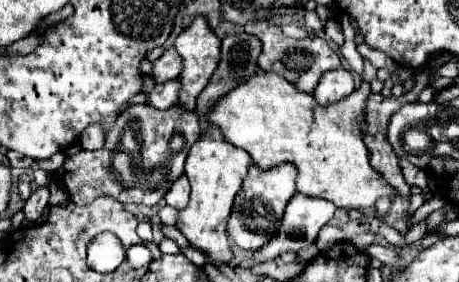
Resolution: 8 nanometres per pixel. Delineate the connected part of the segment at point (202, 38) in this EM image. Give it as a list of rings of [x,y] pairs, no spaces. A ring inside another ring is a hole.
[[[195,17],[193,23],[175,39],[175,49],[183,59],[183,69],[179,73],[181,91],[179,91],[179,101],[177,101],[183,111],[195,111],[197,95],[205,89],[207,81],[211,79],[219,63],[219,47],[221,47],[221,39],[209,27],[205,27],[205,21],[201,21],[201,17]]]

